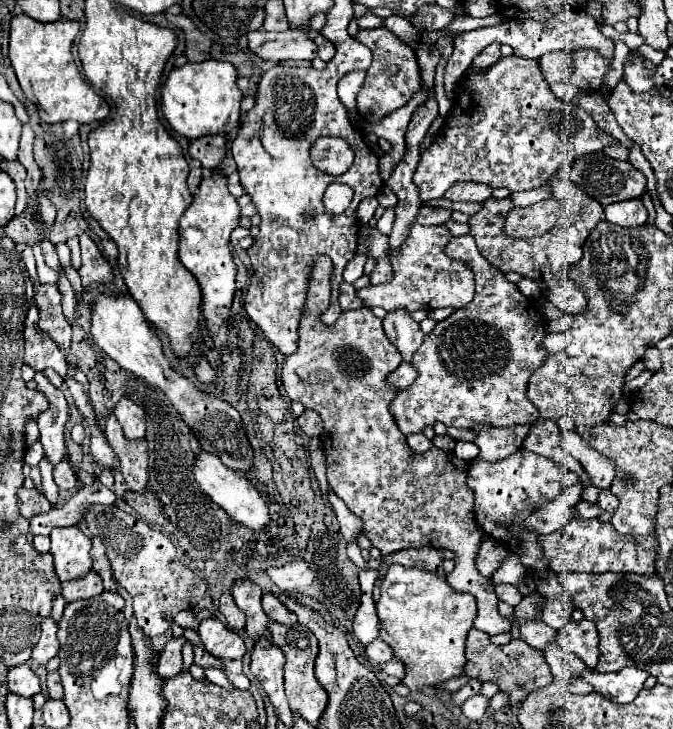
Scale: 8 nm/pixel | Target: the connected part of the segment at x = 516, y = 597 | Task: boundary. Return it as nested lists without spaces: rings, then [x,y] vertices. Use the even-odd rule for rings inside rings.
[[[497,585],[495,587],[495,593],[497,593],[497,597],[501,599],[501,601],[505,601],[505,603],[509,603],[509,605],[517,605],[523,597],[521,597],[521,593],[517,591],[517,587],[513,587],[513,585]]]

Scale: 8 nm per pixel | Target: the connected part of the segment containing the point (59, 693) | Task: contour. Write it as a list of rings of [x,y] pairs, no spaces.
[[[57,671],[47,673],[47,691],[51,699],[63,699],[63,685],[61,685],[61,677]]]

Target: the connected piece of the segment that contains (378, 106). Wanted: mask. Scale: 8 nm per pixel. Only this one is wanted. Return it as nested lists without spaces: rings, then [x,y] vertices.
[[[359,29],[355,39],[367,45],[373,53],[373,63],[367,69],[365,83],[357,93],[357,107],[367,121],[377,123],[391,111],[403,107],[419,91],[421,81],[419,81],[417,57],[415,51],[397,35],[393,35],[389,29]]]

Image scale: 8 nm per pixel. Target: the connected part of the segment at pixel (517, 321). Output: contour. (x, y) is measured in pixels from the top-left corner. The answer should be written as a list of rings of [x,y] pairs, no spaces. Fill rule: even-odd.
[[[471,235],[453,237],[445,253],[467,261],[473,269],[475,299],[439,321],[413,355],[413,365],[419,375],[391,405],[401,433],[421,433],[425,425],[435,425],[435,421],[463,429],[473,429],[475,423],[493,427],[533,423],[539,413],[527,399],[527,381],[547,357],[541,345],[545,337],[545,317],[521,295],[517,285],[509,283],[497,267],[481,257]]]

